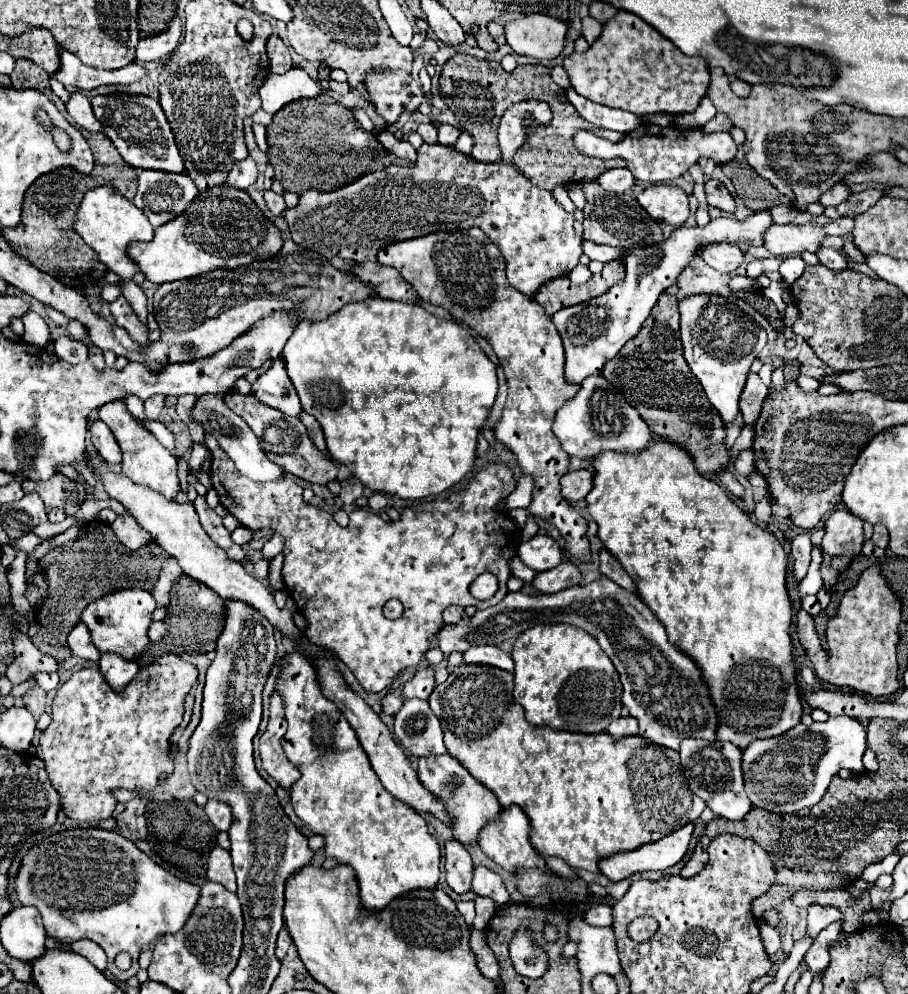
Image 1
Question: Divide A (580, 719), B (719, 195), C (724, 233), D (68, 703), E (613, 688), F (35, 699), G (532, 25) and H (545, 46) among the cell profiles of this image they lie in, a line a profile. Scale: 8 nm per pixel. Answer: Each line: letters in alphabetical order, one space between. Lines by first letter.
A E
B
C
D
F
G H

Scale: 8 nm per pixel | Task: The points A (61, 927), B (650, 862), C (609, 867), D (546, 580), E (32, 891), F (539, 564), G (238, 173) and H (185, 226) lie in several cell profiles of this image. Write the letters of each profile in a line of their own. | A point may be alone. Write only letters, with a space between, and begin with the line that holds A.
A E
B C
D
F
G
H

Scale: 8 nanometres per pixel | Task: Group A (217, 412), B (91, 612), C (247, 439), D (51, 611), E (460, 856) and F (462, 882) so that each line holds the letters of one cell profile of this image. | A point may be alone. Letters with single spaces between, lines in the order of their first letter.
A C
B
D
E F

